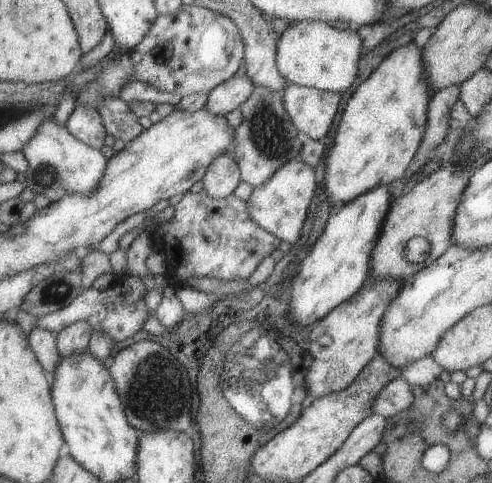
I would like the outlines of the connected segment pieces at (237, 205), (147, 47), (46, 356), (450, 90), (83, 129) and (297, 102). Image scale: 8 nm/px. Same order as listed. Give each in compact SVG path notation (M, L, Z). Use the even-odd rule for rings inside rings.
M201 189L197 193L191 193L185 191L183 194L184 194L183 198L181 198L181 200L179 200L179 202L177 202L177 204L174 205L175 211L173 217L170 220L163 220L162 222L154 220L152 224L154 226L152 232L155 233L155 236L161 236L164 242L167 242L168 238L177 238L179 240L177 244L171 242L171 245L173 246L173 248L171 248L171 252L173 252L173 254L167 254L167 250L165 250L165 255L162 255L162 256L167 256L167 258L169 258L169 256L173 256L173 258L175 258L175 262L177 262L177 264L175 264L175 266L177 266L176 275L171 276L171 280L173 280L175 286L191 287L186 282L187 278L191 278L191 277L203 278L203 276L207 276L207 277L212 276L213 278L219 278L219 280L221 281L229 280L229 279L237 279L237 278L239 279L247 278L255 270L255 268L257 268L257 264L259 264L259 262L261 262L261 260L263 260L265 256L271 254L272 250L278 248L278 244L280 240L274 234L268 233L267 231L263 230L258 224L255 224L255 222L253 222L249 218L246 209L246 202L242 201L241 199L233 195L233 193L228 194L226 197L223 197L222 199L214 199L212 196L209 196L204 191L204 189Z
M183 5L177 12L157 15L141 40L129 52L132 78L172 95L204 94L214 86L235 75L243 63L244 46L232 20L211 9L197 5Z
M33 327L28 334L28 343L51 384L54 380L52 374L60 357L56 349L56 334L43 327Z
M449 85L431 93L426 110L426 125L422 141L415 158L425 158L429 150L435 148L447 132L450 110L460 93L460 85Z
M77 105L68 116L65 126L87 146L99 149L104 145L106 130L98 110L91 105Z
M287 83L281 92L284 109L300 136L325 140L337 114L340 94L293 83Z

